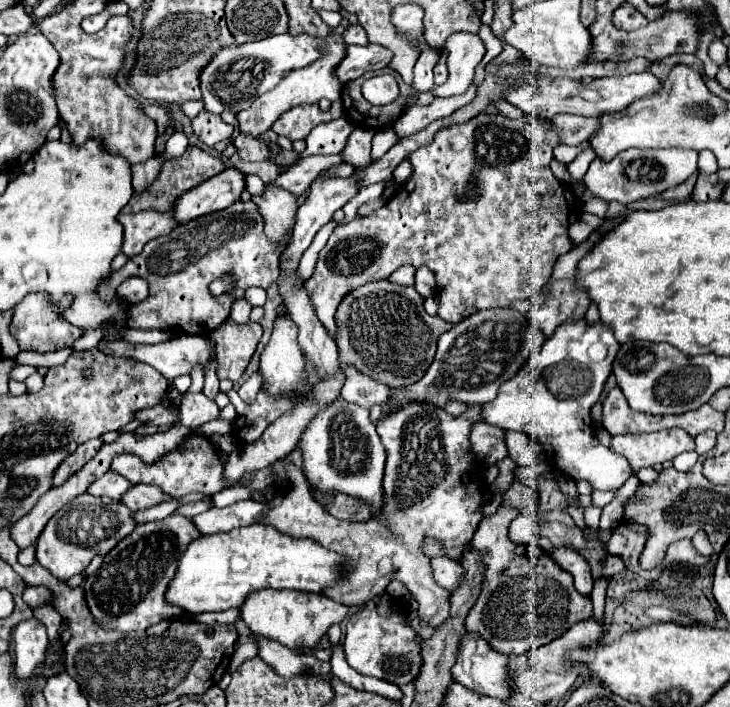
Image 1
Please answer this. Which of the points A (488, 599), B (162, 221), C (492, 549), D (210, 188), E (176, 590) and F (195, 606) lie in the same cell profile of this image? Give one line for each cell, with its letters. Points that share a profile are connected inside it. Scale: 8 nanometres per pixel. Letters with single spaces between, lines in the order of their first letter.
A C
B
D
E F

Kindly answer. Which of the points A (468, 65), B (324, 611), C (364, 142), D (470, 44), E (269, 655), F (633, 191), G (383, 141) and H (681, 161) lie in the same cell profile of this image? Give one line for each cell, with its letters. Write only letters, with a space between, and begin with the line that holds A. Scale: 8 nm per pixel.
A D
B
C
E
F H
G

